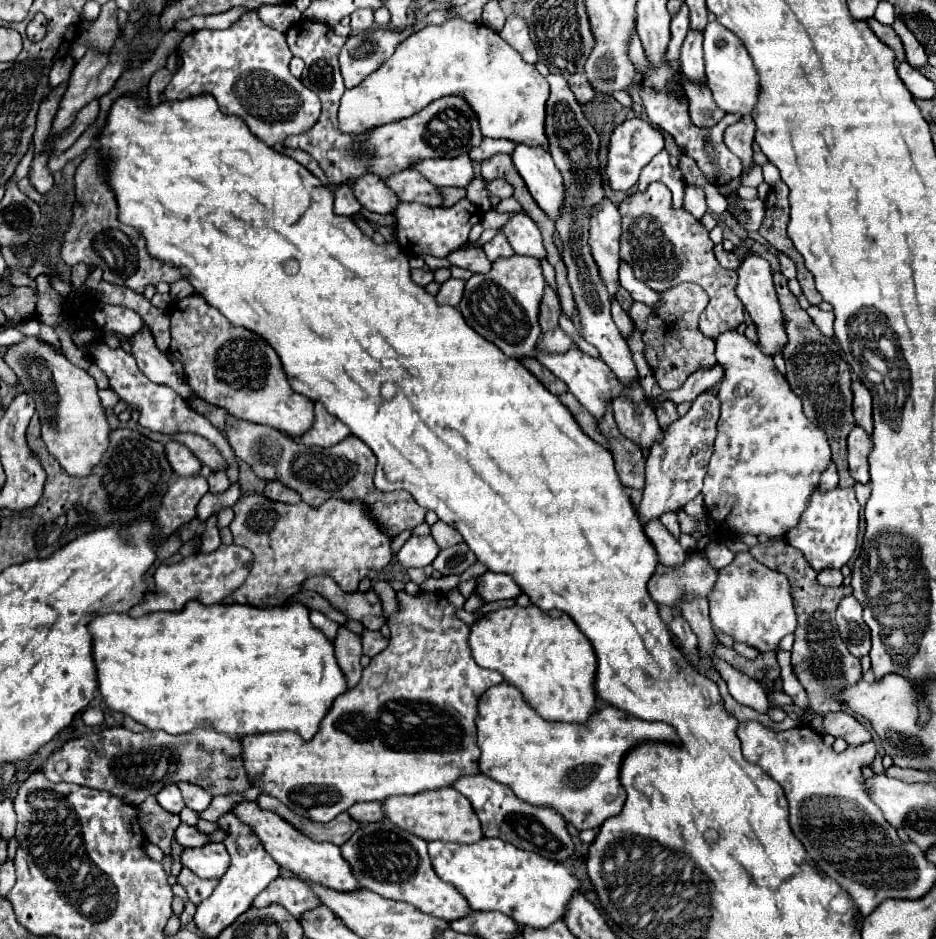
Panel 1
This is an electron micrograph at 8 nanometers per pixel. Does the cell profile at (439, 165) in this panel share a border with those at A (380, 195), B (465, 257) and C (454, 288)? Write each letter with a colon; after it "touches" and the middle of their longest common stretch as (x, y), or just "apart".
A: apart
B: apart
C: apart

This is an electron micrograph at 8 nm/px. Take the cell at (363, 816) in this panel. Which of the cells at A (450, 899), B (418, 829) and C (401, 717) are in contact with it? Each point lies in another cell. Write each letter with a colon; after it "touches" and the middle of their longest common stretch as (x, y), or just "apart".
A: touches (373, 821)
B: touches (383, 810)
C: touches (364, 801)

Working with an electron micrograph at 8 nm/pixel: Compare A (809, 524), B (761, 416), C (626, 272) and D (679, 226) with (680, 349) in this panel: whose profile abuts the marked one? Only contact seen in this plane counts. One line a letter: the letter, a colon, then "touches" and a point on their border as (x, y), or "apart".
A: apart
B: touches (714, 352)
C: touches (659, 301)
D: touches (702, 310)

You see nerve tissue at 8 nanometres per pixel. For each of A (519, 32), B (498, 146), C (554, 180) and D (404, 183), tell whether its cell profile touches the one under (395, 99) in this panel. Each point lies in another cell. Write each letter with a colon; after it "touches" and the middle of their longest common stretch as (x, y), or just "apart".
A: touches (515, 49)
B: touches (501, 138)
C: touches (534, 146)
D: apart

